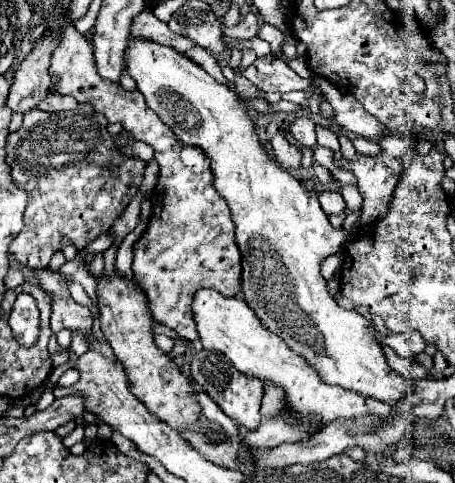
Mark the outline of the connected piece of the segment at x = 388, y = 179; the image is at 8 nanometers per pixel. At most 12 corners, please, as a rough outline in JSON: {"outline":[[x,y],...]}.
{"outline":[[386,134],[378,156],[336,160],[364,198],[360,224],[386,214],[414,138]]}

